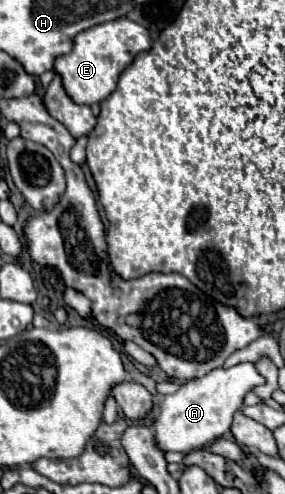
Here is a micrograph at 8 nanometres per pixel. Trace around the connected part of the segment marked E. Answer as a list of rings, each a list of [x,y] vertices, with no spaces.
[[[117,18],[91,26],[75,36],[73,50],[55,60],[55,72],[63,78],[63,86],[75,104],[99,104],[117,86],[119,74],[133,62],[139,52],[151,48],[149,30],[129,18]]]

